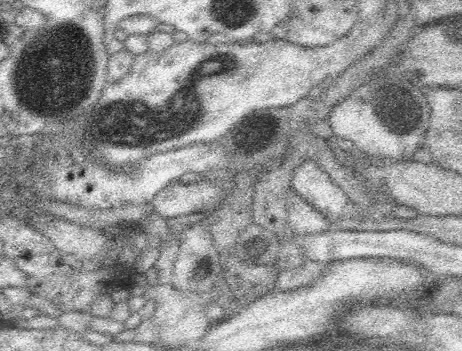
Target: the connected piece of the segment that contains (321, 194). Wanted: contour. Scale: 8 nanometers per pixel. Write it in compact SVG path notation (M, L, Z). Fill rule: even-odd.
M306 158L294 167L291 188L302 198L310 200L310 204L330 220L338 220L345 204L350 201L342 188L335 184L324 169Z

